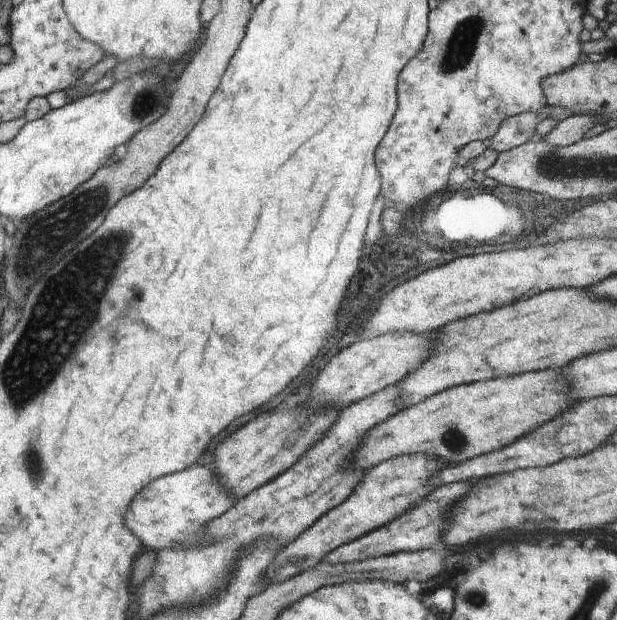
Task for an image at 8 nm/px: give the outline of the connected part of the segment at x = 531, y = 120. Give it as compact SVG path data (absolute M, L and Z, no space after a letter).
M523 112L506 118L491 139L488 148L502 153L531 141L536 134L540 120L536 113Z

